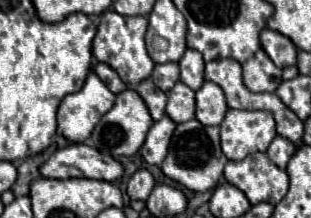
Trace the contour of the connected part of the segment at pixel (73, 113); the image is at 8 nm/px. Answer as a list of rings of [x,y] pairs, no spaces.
[[[88,74],[84,86],[76,94],[68,94],[58,108],[58,128],[70,142],[84,142],[94,124],[114,106],[114,94],[96,76]]]

